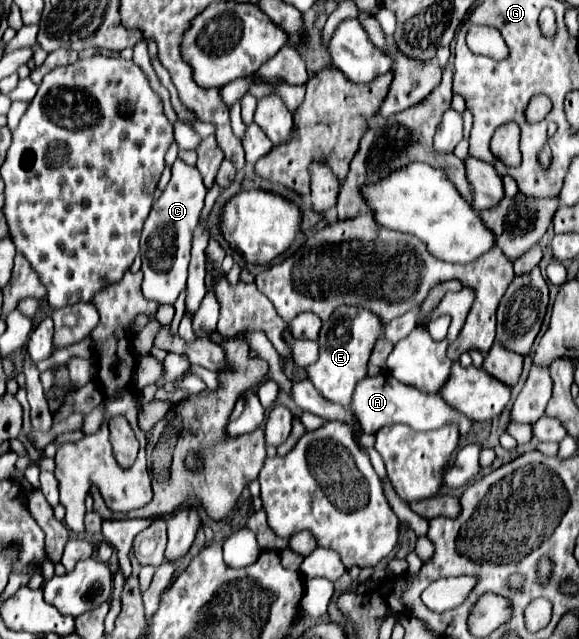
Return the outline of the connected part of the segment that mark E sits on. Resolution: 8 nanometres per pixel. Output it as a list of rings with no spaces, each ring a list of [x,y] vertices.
[[[341,306],[335,310],[335,314],[323,322],[323,328],[319,332],[319,360],[305,368],[307,380],[325,396],[325,400],[341,404],[351,414],[351,396],[355,390],[355,384],[367,376],[367,360],[373,350],[375,340],[381,334],[381,322],[377,316],[363,308],[347,308]]]

